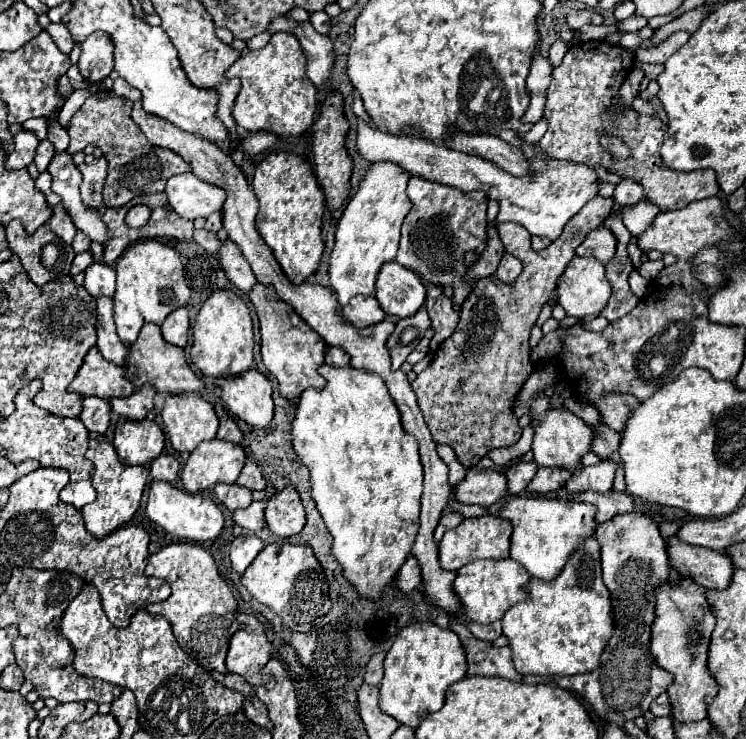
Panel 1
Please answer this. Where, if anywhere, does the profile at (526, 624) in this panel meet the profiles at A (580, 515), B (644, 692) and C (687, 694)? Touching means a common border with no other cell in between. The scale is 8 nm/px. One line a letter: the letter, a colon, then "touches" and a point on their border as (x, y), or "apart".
A: touches (564, 564)
B: touches (612, 632)
C: apart

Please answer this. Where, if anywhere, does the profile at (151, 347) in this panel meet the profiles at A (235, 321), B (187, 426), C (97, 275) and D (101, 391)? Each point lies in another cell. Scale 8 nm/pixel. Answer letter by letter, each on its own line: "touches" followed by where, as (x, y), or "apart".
A: touches (190, 362)
B: touches (185, 393)
C: apart
D: touches (130, 378)

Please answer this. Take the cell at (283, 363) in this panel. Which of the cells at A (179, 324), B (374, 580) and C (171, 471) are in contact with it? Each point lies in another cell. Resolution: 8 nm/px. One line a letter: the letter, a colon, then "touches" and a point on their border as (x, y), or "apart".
A: apart
B: touches (315, 388)
C: apart

